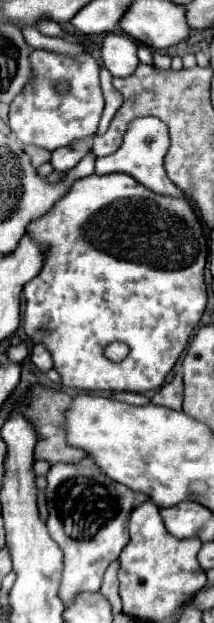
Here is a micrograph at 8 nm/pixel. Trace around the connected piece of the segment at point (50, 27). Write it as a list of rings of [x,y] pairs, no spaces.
[[[52,19],[42,21],[42,23],[38,25],[38,29],[40,29],[44,35],[50,35],[50,37],[64,37],[64,35],[66,35],[64,29],[62,29],[56,21],[52,21]]]

